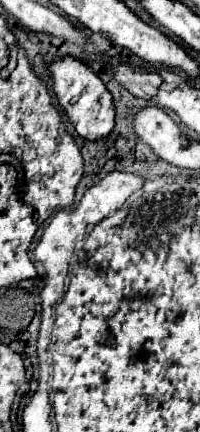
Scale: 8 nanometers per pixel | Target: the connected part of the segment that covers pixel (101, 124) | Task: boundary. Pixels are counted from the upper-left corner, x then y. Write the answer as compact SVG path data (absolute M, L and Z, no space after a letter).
M73 57L57 59L55 63L49 65L51 77L53 77L53 89L57 93L59 105L69 117L69 123L75 127L75 131L87 139L87 141L99 141L105 139L115 125L115 107L111 101L111 93L103 85L103 81L81 61Z

